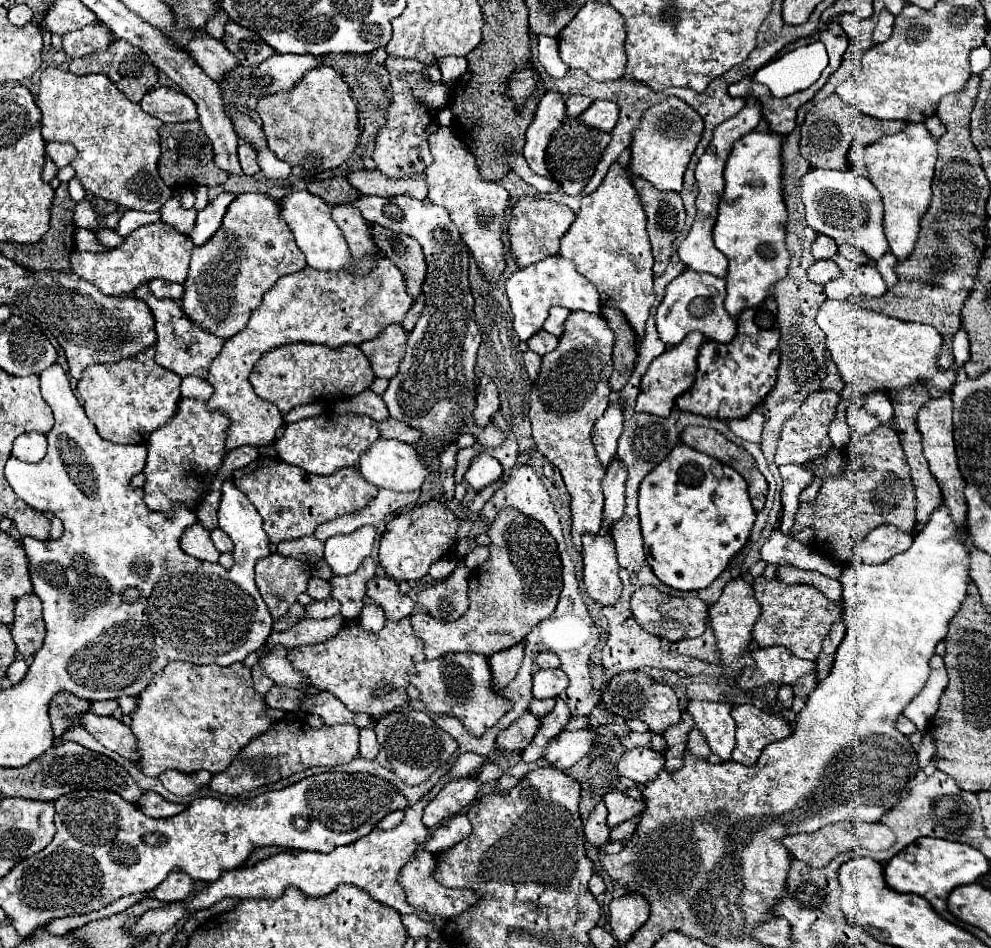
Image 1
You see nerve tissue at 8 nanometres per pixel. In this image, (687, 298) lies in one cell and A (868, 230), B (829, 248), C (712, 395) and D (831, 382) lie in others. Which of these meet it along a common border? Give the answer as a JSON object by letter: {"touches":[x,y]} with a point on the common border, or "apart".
{"A":"apart","B":"apart","C":{"touches":[728,341]},"D":"apart"}

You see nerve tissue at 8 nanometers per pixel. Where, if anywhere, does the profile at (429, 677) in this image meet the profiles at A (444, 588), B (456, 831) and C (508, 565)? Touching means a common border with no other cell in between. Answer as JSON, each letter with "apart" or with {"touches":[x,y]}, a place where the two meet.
{"A":"apart","B":"apart","C":{"touches":[457,652]}}

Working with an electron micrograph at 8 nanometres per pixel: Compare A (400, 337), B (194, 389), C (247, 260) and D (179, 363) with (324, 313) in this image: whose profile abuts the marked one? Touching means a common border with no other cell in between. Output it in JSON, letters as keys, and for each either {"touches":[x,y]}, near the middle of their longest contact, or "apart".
{"A":{"touches":[380,333]},"B":{"touches":[212,388]},"C":{"touches":[262,299]},"D":{"touches":[214,359]}}

